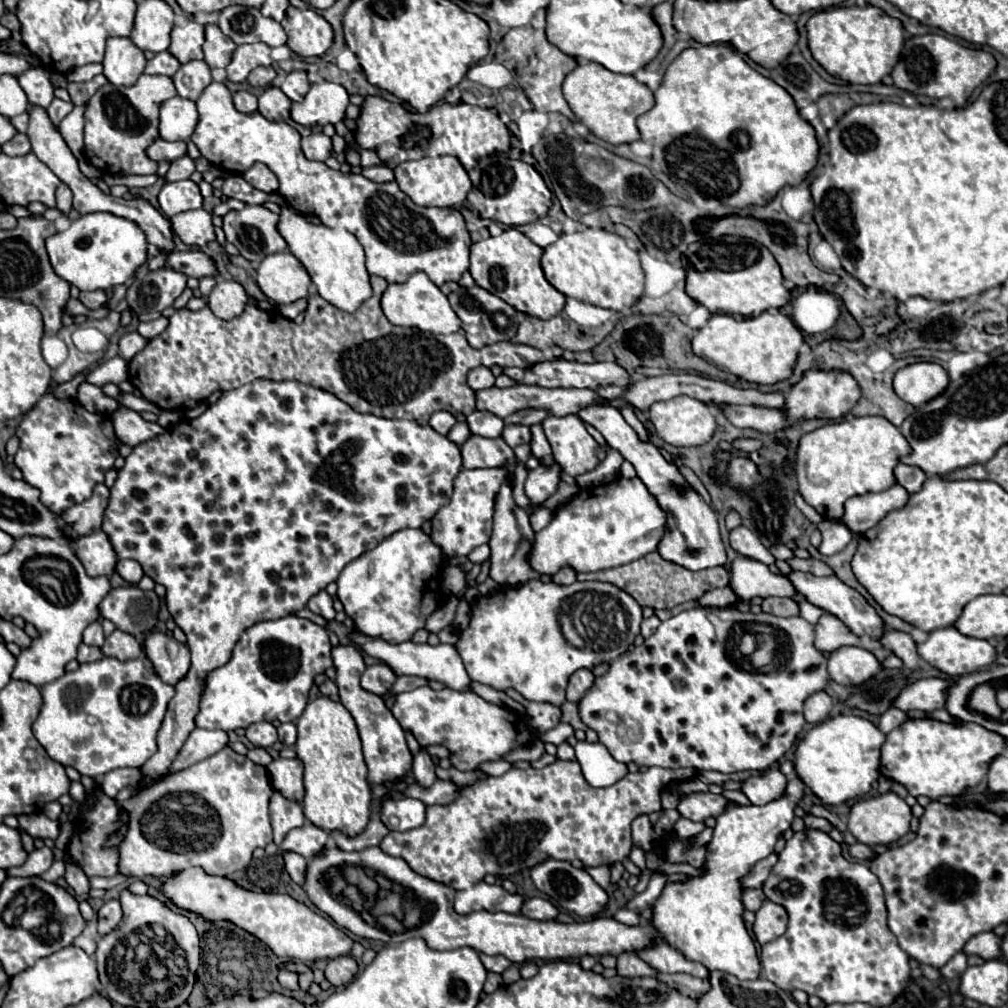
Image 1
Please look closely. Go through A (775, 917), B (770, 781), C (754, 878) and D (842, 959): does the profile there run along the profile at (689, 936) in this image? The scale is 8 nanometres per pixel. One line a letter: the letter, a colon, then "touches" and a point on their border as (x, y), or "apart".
A: touches (754, 938)
B: touches (772, 800)
C: touches (752, 868)
D: touches (759, 961)

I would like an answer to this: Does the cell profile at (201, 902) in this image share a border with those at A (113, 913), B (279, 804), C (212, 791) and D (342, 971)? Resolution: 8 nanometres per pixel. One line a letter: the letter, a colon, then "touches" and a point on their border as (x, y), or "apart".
A: apart
B: apart
C: touches (201, 871)
D: touches (339, 956)

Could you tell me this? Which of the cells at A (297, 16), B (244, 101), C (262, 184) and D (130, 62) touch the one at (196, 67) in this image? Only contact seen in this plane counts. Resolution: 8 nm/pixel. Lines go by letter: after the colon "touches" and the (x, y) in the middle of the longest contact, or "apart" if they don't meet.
A: apart
B: apart
C: apart
D: apart

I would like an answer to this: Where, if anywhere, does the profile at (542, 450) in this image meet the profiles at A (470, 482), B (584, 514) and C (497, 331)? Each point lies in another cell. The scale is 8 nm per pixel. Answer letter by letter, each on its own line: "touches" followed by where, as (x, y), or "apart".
A: apart
B: apart
C: apart

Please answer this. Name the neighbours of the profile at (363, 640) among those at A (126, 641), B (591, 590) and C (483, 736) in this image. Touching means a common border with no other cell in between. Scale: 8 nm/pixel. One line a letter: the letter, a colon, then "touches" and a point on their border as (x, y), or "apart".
A: apart
B: touches (462, 663)
C: touches (455, 690)

